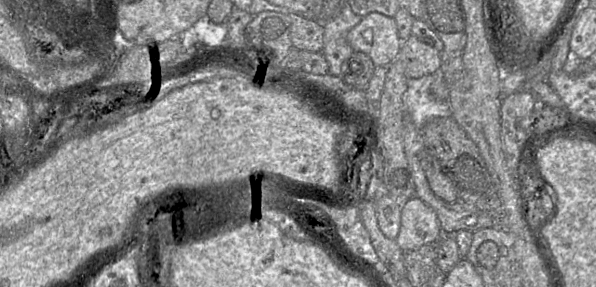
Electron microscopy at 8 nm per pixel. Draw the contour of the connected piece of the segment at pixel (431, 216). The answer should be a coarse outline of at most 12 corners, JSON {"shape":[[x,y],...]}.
{"shape":[[417,196],[401,204],[395,239],[403,252],[443,236],[435,211]]}

